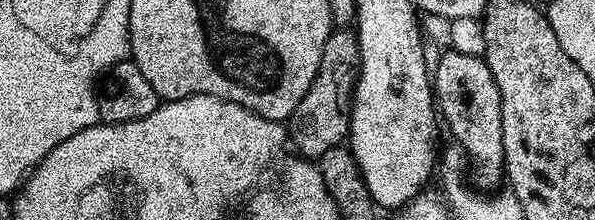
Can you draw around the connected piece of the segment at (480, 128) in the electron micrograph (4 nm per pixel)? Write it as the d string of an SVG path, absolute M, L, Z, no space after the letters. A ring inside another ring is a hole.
M446 50L439 58L438 65L433 65L432 87L437 115L454 135L453 143L466 153L469 167L473 175L474 172L477 175L474 177L477 187L482 190L497 189L498 179L501 181L504 176L504 142L500 118L502 103L492 78L492 70L488 70L485 59Z

